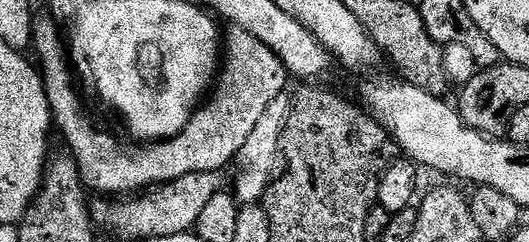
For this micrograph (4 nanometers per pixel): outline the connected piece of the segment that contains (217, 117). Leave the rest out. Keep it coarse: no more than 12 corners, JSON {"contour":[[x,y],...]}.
{"contour":[[56,21],[33,23],[48,109],[85,189],[120,198],[227,169],[285,95],[283,62],[234,27],[206,103],[128,152],[80,113]]}

